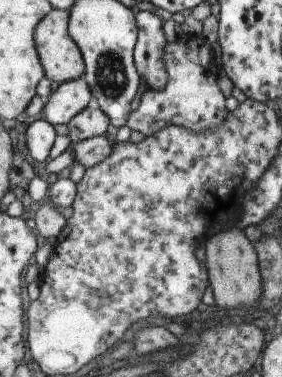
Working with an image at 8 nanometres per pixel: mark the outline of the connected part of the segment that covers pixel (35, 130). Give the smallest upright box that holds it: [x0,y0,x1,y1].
[26,119,57,162]

